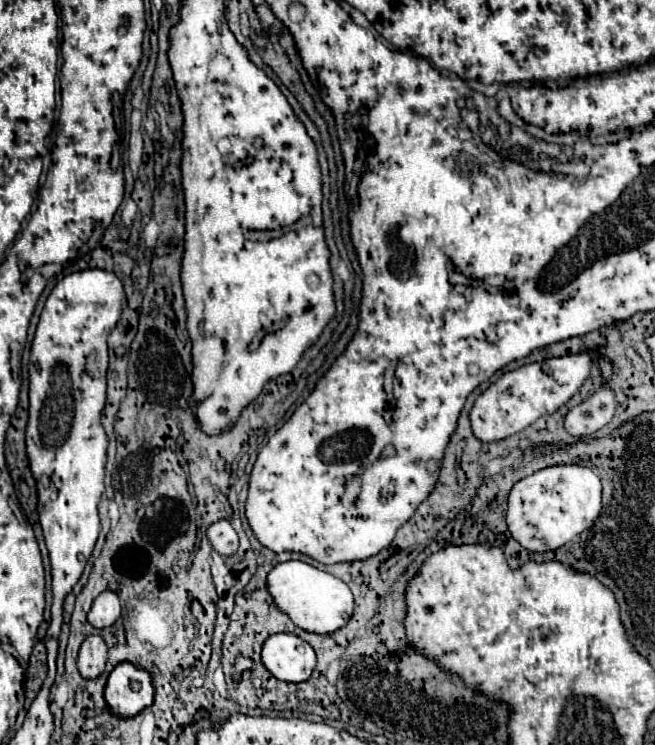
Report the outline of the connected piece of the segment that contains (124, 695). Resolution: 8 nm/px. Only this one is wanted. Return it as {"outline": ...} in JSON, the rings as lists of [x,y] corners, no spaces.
{"outline":[[[119,663],[105,685],[105,701],[119,717],[133,717],[145,707],[153,705],[155,687],[149,671],[133,665]]]}

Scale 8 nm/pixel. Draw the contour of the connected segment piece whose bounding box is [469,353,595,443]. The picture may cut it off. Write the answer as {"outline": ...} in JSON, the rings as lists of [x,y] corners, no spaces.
{"outline":[[[579,353],[579,355],[567,355],[567,357],[553,357],[543,363],[529,363],[515,371],[503,373],[495,383],[489,385],[487,391],[483,391],[473,409],[471,409],[471,427],[477,439],[489,443],[507,439],[531,423],[535,423],[543,415],[551,415],[557,409],[561,409],[583,385],[583,381],[589,377],[593,353]]]}

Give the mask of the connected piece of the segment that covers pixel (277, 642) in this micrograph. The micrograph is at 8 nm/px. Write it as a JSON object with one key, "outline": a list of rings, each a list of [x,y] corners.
{"outline":[[[293,633],[271,635],[263,645],[261,659],[271,675],[289,683],[307,681],[317,663],[313,647]]]}

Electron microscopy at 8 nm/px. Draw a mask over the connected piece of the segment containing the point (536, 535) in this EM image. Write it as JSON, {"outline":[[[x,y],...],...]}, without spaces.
{"outline":[[[579,465],[547,467],[513,485],[507,507],[507,527],[511,537],[533,553],[555,551],[585,529],[601,513],[601,481]]]}

